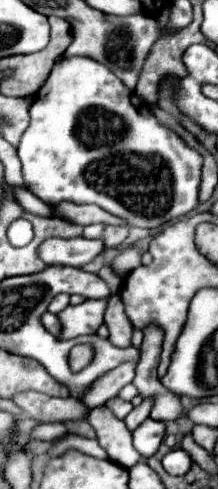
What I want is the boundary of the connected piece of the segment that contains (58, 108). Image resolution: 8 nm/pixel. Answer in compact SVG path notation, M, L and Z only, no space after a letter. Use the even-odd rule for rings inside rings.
M84 56L56 62L48 80L38 90L30 114L32 120L20 140L18 156L22 160L28 190L46 204L96 204L138 228L158 228L198 206L202 154L188 146L174 130L160 124L148 104L138 98L136 92L126 88L104 64Z

